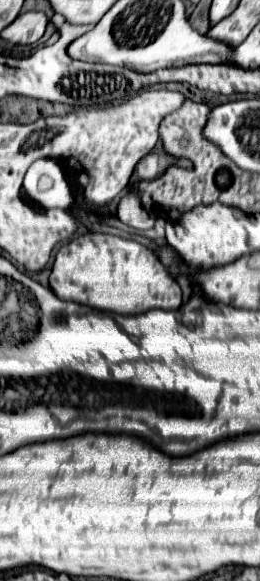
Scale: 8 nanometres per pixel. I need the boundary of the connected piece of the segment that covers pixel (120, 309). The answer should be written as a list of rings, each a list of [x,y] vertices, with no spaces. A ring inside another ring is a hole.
[[[85,233],[65,243],[57,251],[49,285],[63,301],[75,301],[117,315],[141,315],[151,309],[175,311],[181,305],[177,281],[169,277],[149,247],[107,233]]]

